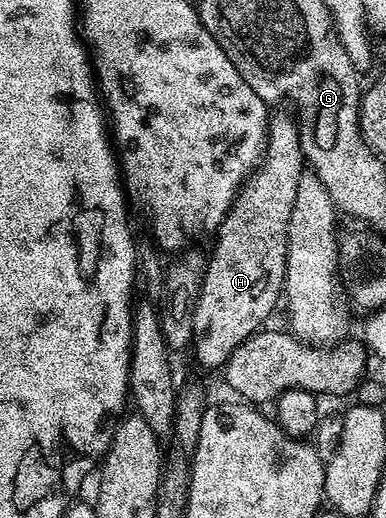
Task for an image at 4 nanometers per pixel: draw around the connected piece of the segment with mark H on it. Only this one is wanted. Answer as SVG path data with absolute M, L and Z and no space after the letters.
M288 116L270 119L262 160L215 232L215 248L194 302L191 343L196 360L207 368L226 365L229 355L266 323L284 293L289 224L297 184L305 169L298 126Z

